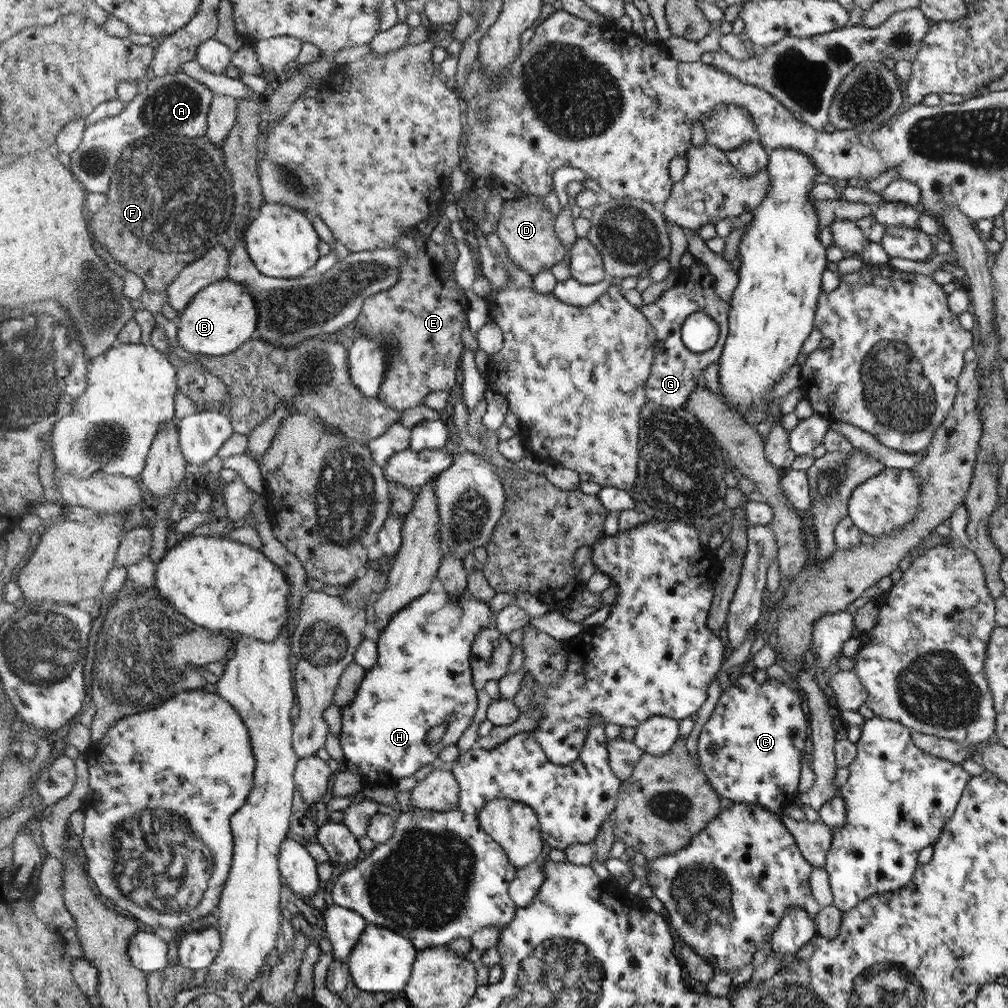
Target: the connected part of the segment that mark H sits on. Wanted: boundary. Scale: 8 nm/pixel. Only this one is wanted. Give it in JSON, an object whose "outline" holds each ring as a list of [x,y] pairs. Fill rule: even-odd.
{"outline":[[[466,589],[464,594],[460,594],[458,598],[452,598],[452,595],[445,594],[445,592],[441,594],[438,592],[435,594],[434,592],[428,592],[416,598],[412,603],[408,603],[403,609],[398,610],[396,616],[391,618],[388,626],[379,634],[377,641],[375,641],[378,651],[377,663],[366,671],[365,678],[358,685],[353,701],[341,708],[342,731],[338,736],[343,750],[343,758],[348,762],[352,762],[358,768],[358,772],[361,774],[360,777],[364,780],[365,784],[383,785],[388,782],[395,783],[402,778],[413,776],[423,766],[433,764],[432,762],[439,757],[439,752],[442,752],[446,746],[457,744],[460,736],[470,728],[468,724],[472,724],[472,718],[474,718],[476,708],[478,708],[477,688],[474,685],[474,675],[471,670],[471,646],[475,644],[476,637],[485,629],[488,629],[492,614],[494,613],[490,611],[490,604],[472,597],[468,589]],[[444,722],[448,725],[442,740],[434,745],[426,745],[424,739],[426,739],[428,732],[435,726],[438,726],[438,724],[444,724]]]}

